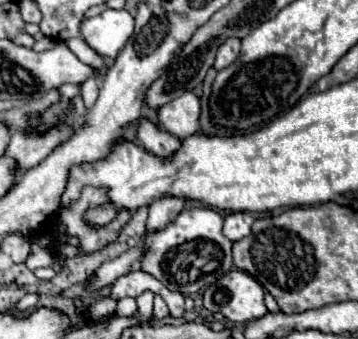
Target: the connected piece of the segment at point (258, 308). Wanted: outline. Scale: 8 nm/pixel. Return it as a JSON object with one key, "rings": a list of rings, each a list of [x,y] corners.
{"rings":[[[234,269],[204,291],[204,307],[220,311],[232,323],[248,323],[268,313],[264,289],[248,273]]]}

